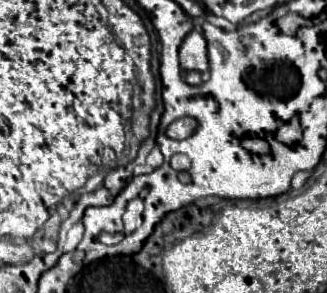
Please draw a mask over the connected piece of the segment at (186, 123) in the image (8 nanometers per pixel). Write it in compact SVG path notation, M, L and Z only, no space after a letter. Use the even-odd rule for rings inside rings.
M183 117L183 119L173 121L173 123L165 129L165 135L171 137L171 139L185 139L185 137L189 137L189 135L195 131L195 127L197 127L197 123L195 123L193 119Z

